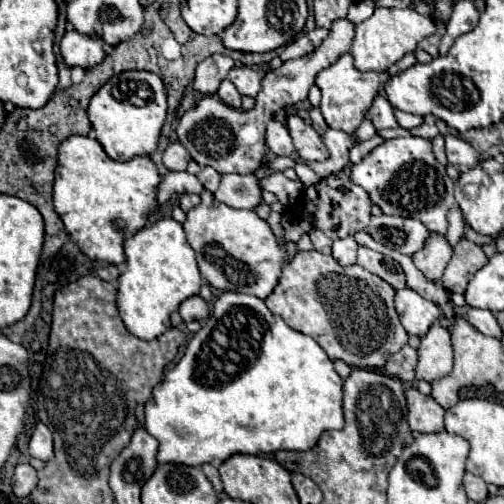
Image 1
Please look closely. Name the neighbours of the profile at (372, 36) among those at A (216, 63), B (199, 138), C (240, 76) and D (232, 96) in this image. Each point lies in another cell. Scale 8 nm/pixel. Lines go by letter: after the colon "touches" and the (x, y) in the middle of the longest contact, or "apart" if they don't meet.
A: apart
B: touches (353, 38)
C: apart
D: apart

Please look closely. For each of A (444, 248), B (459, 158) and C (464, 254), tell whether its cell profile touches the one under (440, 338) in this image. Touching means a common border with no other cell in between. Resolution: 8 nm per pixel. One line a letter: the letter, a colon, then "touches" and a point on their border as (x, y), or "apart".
A: apart
B: apart
C: apart

